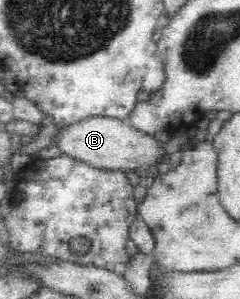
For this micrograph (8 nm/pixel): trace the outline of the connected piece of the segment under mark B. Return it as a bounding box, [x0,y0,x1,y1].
[56,116,167,170]

